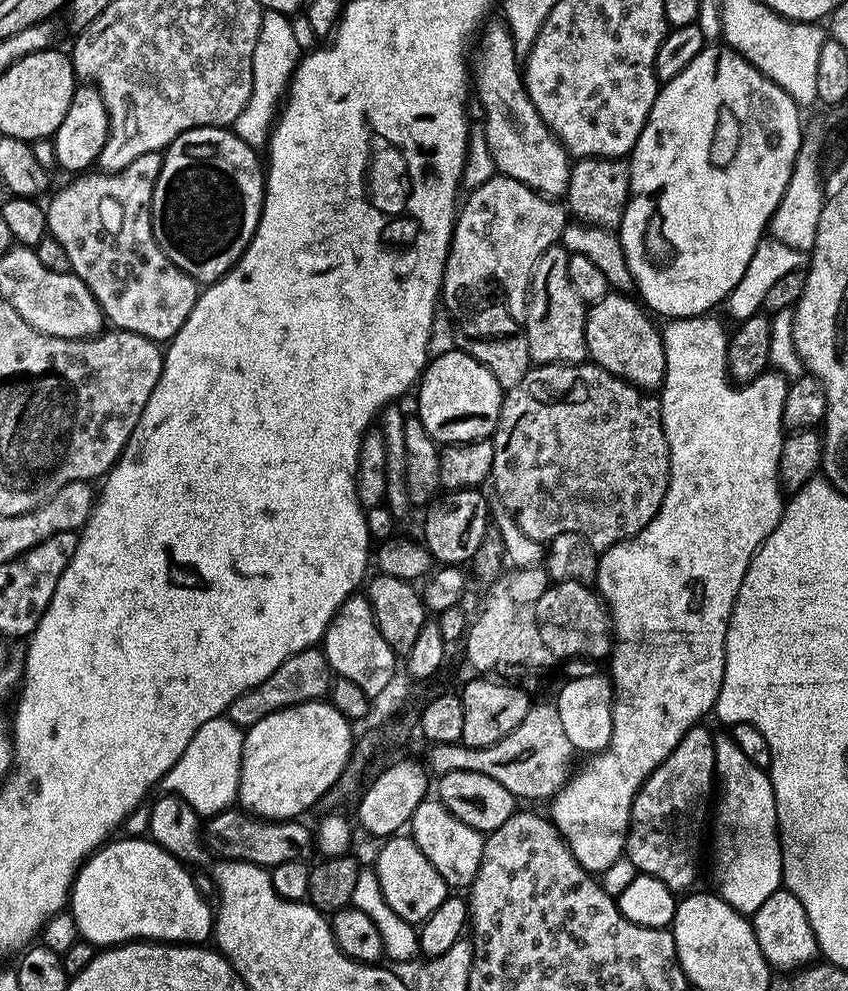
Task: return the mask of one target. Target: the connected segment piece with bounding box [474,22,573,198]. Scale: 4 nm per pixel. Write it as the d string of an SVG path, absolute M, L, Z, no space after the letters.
M499 23L483 25L474 52L474 96L484 107L484 140L488 143L488 152L499 175L514 178L542 196L563 197L568 191L573 161L550 126L542 122L542 114L534 110L534 102L530 102L524 89L522 66L514 50L512 34L507 23Z

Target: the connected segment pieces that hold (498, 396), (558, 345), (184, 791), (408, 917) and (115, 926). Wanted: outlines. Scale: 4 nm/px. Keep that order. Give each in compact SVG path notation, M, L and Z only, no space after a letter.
M459 350L429 359L415 396L415 415L420 417L422 426L426 426L426 434L430 434L430 438L440 446L489 439L496 431L504 401L498 378L494 378L494 374L490 374L490 370L486 370L486 366L482 366L482 362L475 360L469 352Z
M559 243L551 244L540 255L532 271L528 313L522 323L533 365L583 364L589 359L586 346L586 318L589 305L585 304L582 298L578 298L578 290L570 286L569 255L570 253Z
M224 716L198 726L198 734L190 738L190 746L182 750L182 758L164 776L162 788L165 793L181 796L197 816L207 818L217 816L233 807L238 800L238 782L242 766L242 746L245 729Z
M411 835L390 836L381 844L384 845L376 852L374 871L381 887L382 898L386 900L386 905L398 914L398 918L419 926L426 918L430 918L430 914L434 914L434 910L438 910L438 906L442 906L442 902L446 902L450 894L448 884L442 874L438 874L434 866L430 866L430 858L426 858L426 854L418 850Z
M123 839L97 848L76 874L70 914L81 937L97 946L129 942L199 945L207 941L204 939L214 932L214 908L196 889L193 873L151 839Z

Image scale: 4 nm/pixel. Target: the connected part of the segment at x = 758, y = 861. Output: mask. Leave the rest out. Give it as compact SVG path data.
M728 734L716 736L714 762L718 799L714 804L716 837L712 840L712 860L716 863L718 894L734 910L751 914L782 887L784 879L772 778L765 769L754 766Z

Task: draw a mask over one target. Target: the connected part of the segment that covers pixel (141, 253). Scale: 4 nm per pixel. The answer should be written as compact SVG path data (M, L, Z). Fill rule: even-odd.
M151 152L142 154L142 158L134 158L130 166L117 172L92 170L77 175L73 184L66 185L46 204L51 239L56 239L57 246L64 251L72 275L90 290L96 305L104 313L105 321L113 329L142 334L157 342L167 342L182 330L186 318L190 318L190 310L194 310L198 295L196 281L168 261L152 236L152 195L163 161L161 153Z

